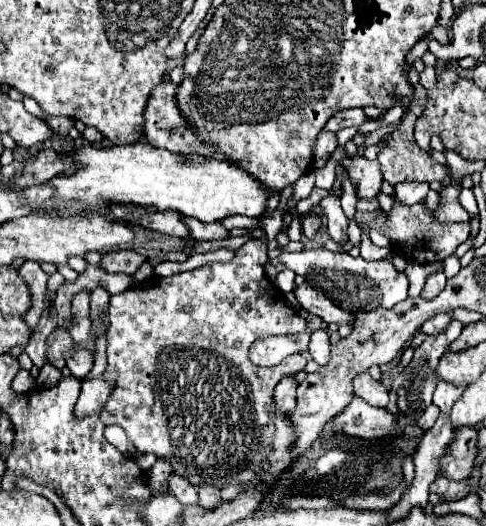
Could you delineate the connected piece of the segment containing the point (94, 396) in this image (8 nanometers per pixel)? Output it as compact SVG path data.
M98 376L94 380L84 380L82 382L82 392L74 408L76 418L86 418L100 414L104 408L104 402L108 402L112 394L112 382L108 382L104 376Z

